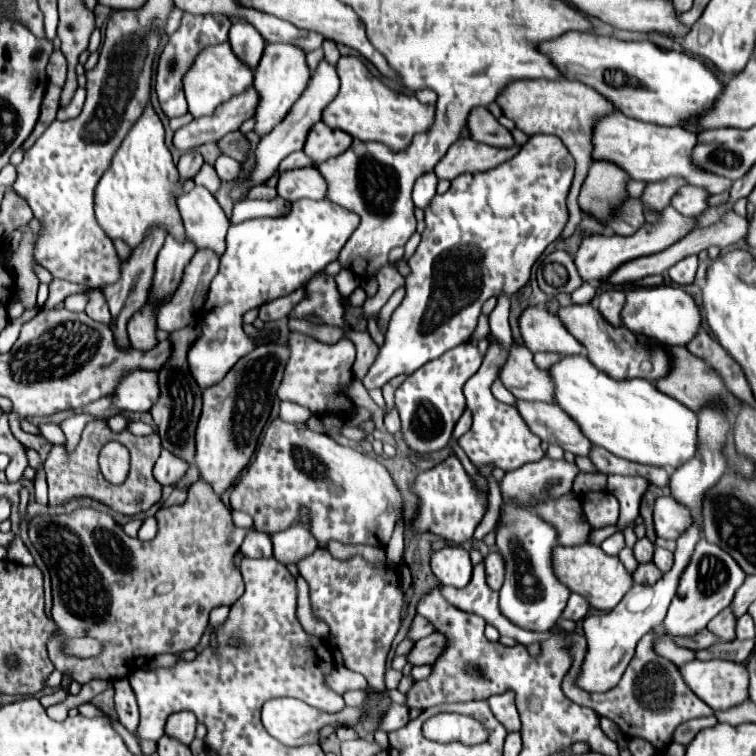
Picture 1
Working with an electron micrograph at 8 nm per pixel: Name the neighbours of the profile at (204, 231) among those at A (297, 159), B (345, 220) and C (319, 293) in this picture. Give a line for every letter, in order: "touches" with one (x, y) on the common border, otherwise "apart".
A: apart
B: touches (225, 240)
C: apart

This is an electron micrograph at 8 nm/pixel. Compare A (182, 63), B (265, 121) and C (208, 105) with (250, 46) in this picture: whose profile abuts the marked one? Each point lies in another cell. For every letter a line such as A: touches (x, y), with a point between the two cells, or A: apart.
A: touches (228, 32)
B: touches (261, 56)
C: touches (238, 58)

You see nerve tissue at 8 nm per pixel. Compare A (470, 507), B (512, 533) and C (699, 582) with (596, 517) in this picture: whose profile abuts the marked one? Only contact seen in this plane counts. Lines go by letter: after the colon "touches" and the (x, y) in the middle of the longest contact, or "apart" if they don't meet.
A: apart
B: apart
C: apart

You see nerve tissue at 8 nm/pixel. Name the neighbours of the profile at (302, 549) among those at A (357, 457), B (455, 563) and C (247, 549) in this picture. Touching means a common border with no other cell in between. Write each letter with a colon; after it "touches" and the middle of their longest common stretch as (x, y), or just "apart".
A: touches (310, 533)
B: apart
C: touches (271, 545)

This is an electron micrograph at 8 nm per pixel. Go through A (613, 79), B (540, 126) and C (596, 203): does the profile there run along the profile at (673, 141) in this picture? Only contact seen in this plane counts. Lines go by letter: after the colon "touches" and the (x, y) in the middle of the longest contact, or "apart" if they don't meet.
A: touches (645, 121)
B: touches (592, 133)
C: touches (614, 165)

